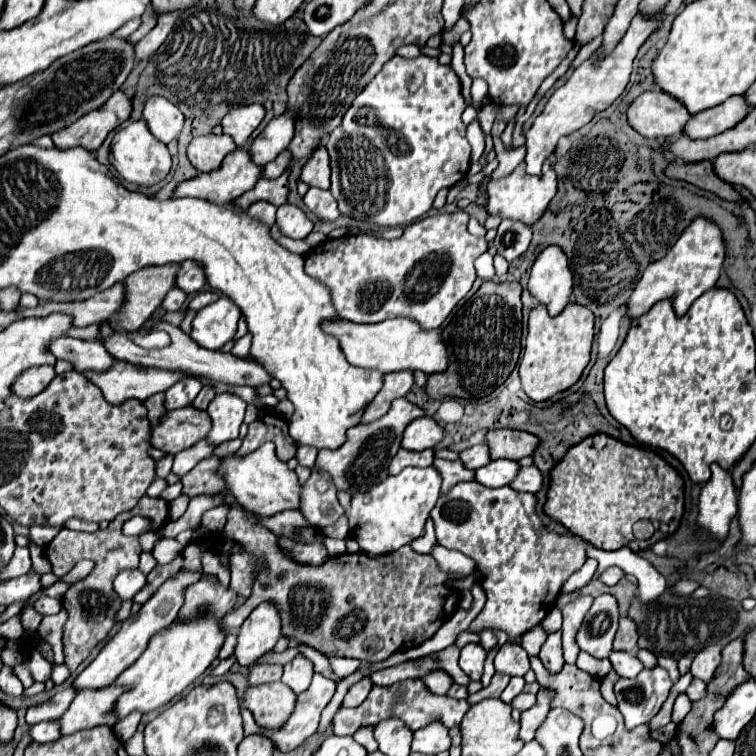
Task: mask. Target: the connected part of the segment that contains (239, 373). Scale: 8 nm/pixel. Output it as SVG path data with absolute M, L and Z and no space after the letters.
M160 322L158 326L154 326L156 330L166 330L172 338L172 344L168 348L162 350L144 350L138 344L134 344L134 336L130 332L116 332L110 338L102 338L100 340L108 346L108 352L116 358L116 360L126 360L138 366L152 366L152 368L162 368L162 370L172 370L172 372L184 372L184 374L194 374L200 378L208 378L208 380L216 380L222 384L232 384L232 386L262 386L268 384L272 380L272 374L254 358L254 356L234 356L232 352L222 352L222 350L208 350L202 348L200 344L196 344L188 334L184 334L180 328L168 324L168 322Z

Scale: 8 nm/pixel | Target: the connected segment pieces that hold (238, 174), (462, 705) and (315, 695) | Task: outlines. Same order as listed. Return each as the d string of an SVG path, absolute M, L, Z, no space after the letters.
M236 148L224 158L222 168L180 182L174 190L174 198L192 196L214 204L226 204L250 190L258 182L260 172L262 168L250 160L248 150Z
M414 678L414 680L404 680L404 682L390 684L390 686L374 686L372 692L368 694L368 698L360 706L338 710L336 716L334 716L334 734L350 736L360 726L378 724L380 720L384 720L384 716L400 716L408 724L410 730L416 730L416 728L420 728L420 724L424 724L424 720L428 720L428 716L432 716L432 712L438 712L436 716L440 716L444 720L444 724L448 724L448 728L452 728L452 726L460 726L460 722L462 722L462 718L468 710L470 710L468 700L438 696L438 694L434 694L426 688L424 680Z
M316 674L312 678L312 684L308 690L304 690L298 696L298 704L292 712L292 716L288 718L286 726L282 726L280 730L266 730L256 726L256 720L252 716L252 712L248 712L246 708L242 710L242 718L244 718L244 734L268 734L268 738L272 738L274 746L282 752L294 750L296 746L300 746L308 736L312 736L318 730L318 722L320 722L320 714L326 708L326 704L332 700L336 692L336 682Z

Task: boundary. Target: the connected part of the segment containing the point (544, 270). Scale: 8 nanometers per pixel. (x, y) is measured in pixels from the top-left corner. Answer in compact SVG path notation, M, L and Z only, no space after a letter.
M554 244L544 248L530 270L528 290L548 308L550 316L560 314L560 310L570 302L572 284L574 278L564 250Z

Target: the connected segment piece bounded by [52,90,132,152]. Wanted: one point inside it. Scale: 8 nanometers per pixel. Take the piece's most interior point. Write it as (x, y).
(89, 133)

